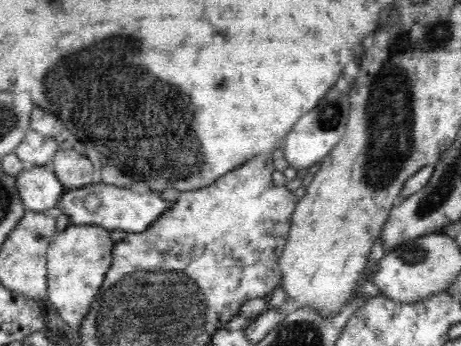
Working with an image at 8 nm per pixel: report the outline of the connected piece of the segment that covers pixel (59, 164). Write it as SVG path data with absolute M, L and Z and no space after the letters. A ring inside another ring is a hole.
M60 149L54 155L52 169L66 189L82 189L86 185L92 185L94 167L88 157L76 153L74 149Z

